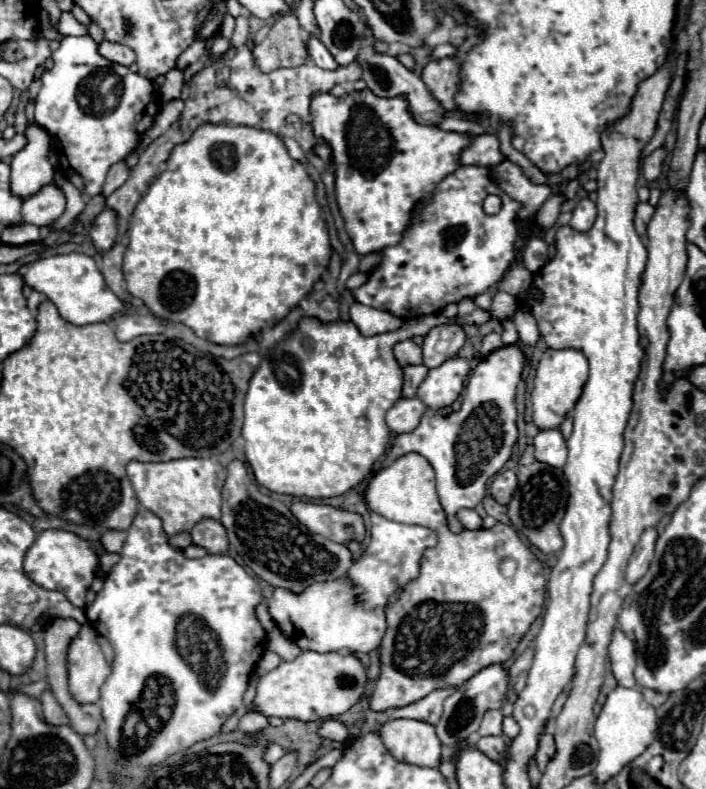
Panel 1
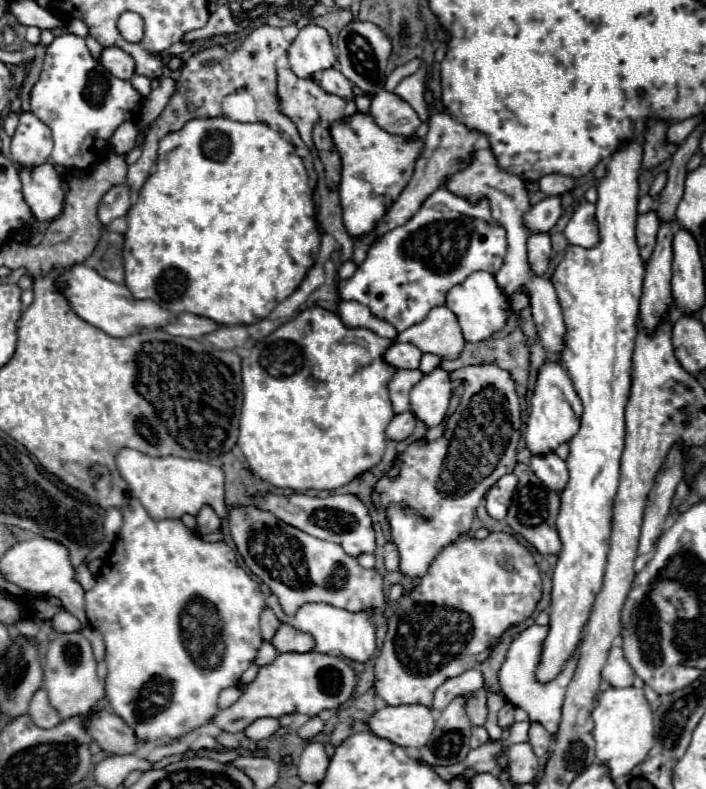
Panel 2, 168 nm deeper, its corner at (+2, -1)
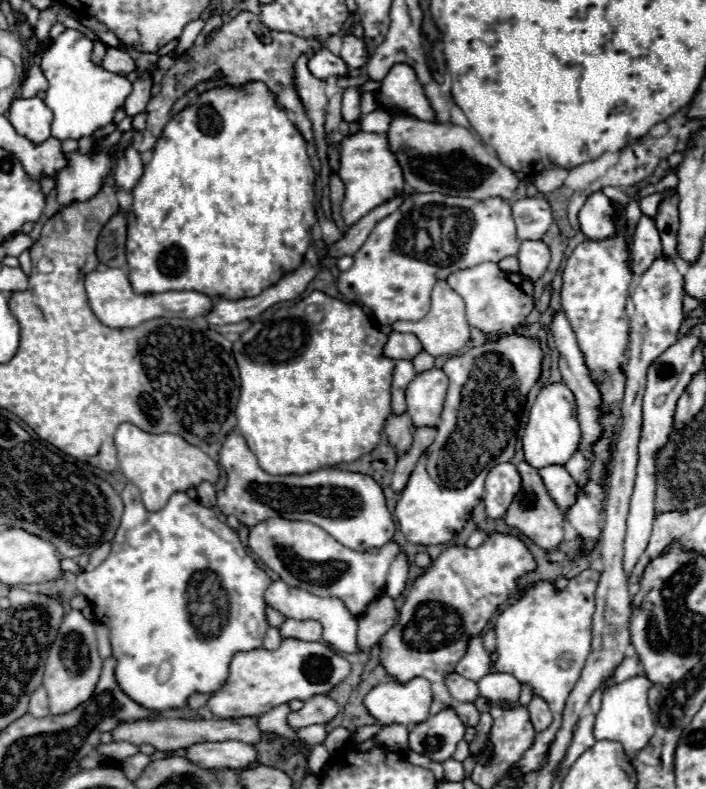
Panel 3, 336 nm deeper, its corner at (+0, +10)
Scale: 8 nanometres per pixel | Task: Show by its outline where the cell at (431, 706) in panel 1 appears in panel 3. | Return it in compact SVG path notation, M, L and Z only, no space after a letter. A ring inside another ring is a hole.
M476 635L472 637L472 641L468 641L468 651L458 661L456 673L472 681L480 681L484 675L490 673L490 655L482 645L482 635Z

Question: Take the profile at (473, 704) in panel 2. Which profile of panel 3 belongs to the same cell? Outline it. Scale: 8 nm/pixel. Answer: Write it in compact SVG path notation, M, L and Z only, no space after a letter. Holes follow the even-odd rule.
M450 673L446 677L446 687L456 701L474 701L480 695L478 685L466 677L460 677L458 673Z

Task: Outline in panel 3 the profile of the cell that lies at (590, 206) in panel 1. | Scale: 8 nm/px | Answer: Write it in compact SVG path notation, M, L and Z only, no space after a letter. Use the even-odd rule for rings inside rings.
M594 193L588 197L584 203L578 219L580 219L580 229L588 239L594 241L604 241L616 235L616 211L624 211L622 205L616 205L610 201L604 193Z

